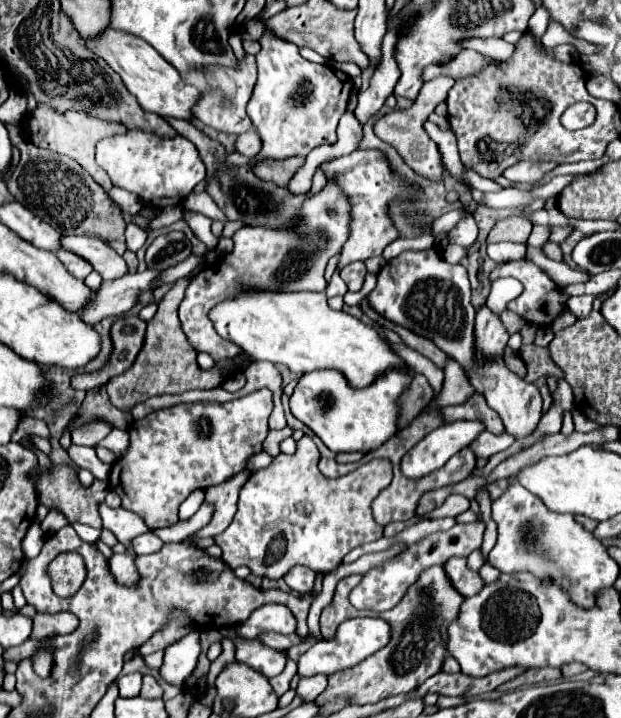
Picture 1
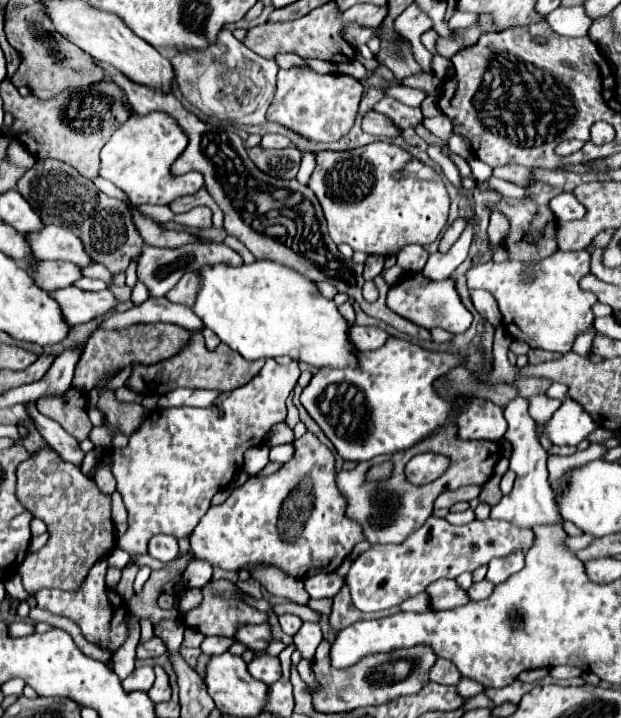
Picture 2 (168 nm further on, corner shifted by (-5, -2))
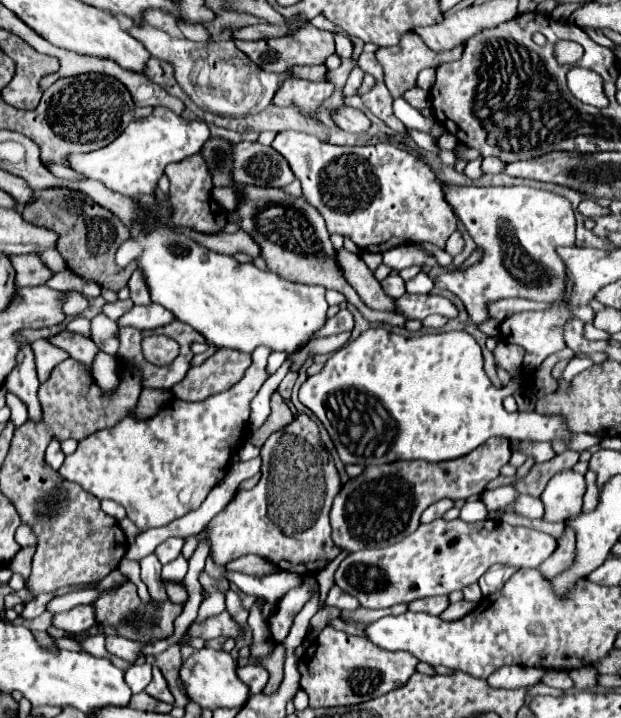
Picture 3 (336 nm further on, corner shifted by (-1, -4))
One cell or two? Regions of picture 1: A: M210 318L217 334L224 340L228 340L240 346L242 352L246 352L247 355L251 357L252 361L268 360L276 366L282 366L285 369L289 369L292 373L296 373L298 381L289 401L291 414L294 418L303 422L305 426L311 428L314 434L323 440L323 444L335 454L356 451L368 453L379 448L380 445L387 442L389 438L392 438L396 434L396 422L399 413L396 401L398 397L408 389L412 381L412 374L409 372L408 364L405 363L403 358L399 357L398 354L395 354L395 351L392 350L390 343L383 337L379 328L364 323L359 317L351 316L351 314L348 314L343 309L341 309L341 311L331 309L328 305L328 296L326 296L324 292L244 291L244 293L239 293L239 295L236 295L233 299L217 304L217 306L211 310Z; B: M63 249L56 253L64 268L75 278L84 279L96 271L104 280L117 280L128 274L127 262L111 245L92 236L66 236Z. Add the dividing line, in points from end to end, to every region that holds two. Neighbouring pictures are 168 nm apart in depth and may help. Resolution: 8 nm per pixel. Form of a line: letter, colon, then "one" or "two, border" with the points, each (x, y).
A: two, border (408, 370), (392, 368), (363, 388), (351, 387), (337, 370), (330, 368), (297, 376)
B: two, border (63, 249), (66, 248), (80, 255), (93, 270)

